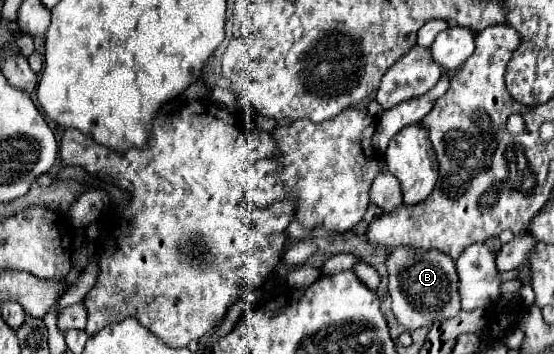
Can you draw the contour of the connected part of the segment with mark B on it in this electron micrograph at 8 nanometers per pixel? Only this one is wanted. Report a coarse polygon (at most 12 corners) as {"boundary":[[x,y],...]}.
{"boundary":[[387,256],[393,314],[407,330],[461,312],[455,262]]}

